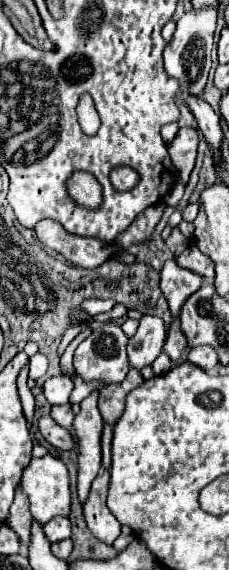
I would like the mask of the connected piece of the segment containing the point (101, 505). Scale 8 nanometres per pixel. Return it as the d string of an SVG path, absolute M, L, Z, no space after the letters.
M102 468L98 478L92 482L90 494L84 504L84 516L86 516L90 532L98 540L112 544L120 534L120 524L114 518L114 514L110 514L110 510L106 506L108 482L110 482L110 472L108 472L108 468Z

